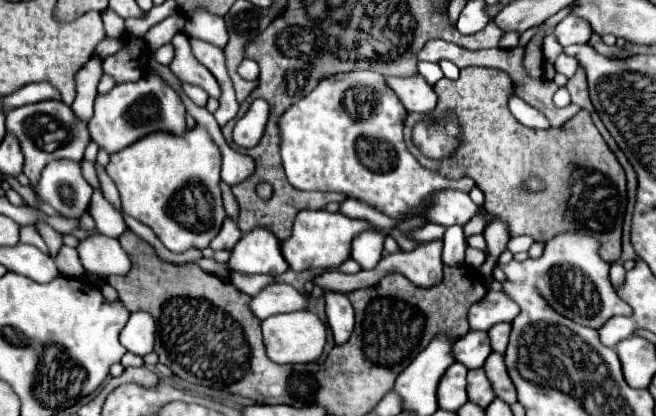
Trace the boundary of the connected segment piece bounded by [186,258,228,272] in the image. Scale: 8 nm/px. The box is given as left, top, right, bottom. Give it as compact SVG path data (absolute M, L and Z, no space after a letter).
M200 258L200 260L192 260L192 262L186 262L186 264L196 264L196 266L200 266L204 272L228 270L228 266L226 266L226 264L218 264L218 262L214 262L212 258Z

